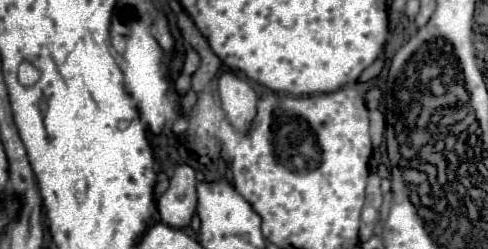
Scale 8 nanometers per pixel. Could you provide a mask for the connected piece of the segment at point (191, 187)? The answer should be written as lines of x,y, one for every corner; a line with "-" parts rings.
178,165
170,187
158,199
158,211
162,223
182,229
188,227
196,211
196,177
190,165

